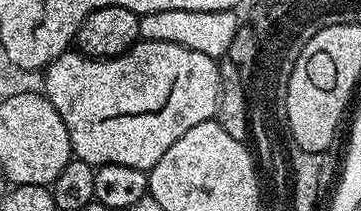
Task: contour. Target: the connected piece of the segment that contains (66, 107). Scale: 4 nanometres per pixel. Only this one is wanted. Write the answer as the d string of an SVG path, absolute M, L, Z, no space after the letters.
M139 39L124 55L109 58L91 58L77 50L67 50L46 65L44 95L60 114L70 135L71 153L77 159L95 166L115 164L149 170L164 158L168 146L184 138L192 126L217 117L223 77L223 73L218 72L218 64L219 61L208 54L155 40Z

